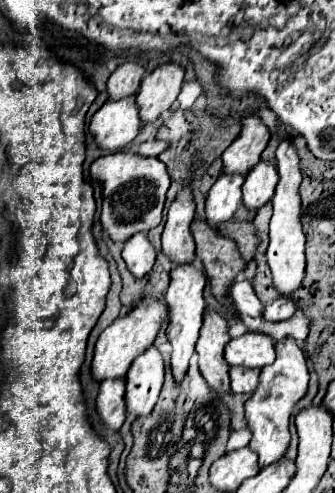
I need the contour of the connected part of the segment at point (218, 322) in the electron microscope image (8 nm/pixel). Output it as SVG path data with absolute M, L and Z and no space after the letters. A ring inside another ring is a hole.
M206 307L202 329L200 329L200 339L196 341L196 353L200 357L198 359L200 373L214 391L220 389L222 383L224 387L228 387L230 383L230 377L228 377L230 365L224 359L224 347L230 341L228 327L230 327L228 319L224 319L214 309Z

